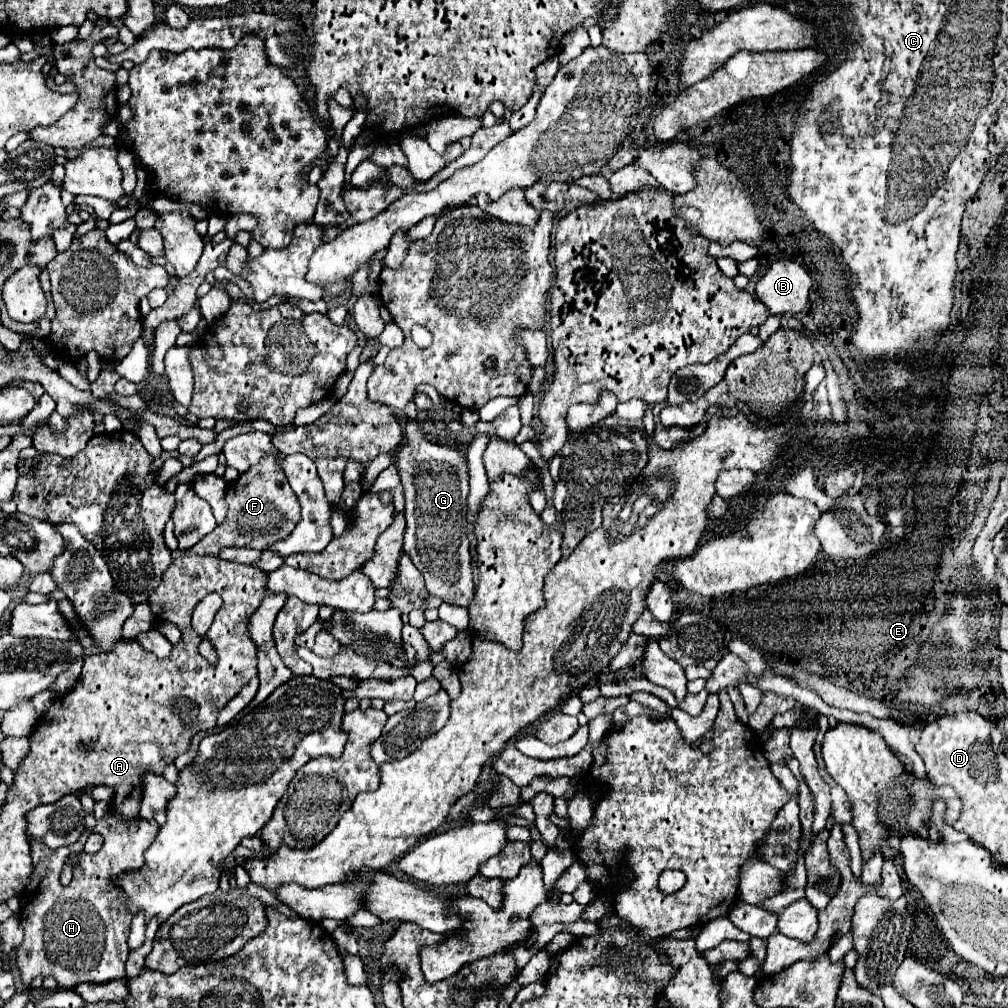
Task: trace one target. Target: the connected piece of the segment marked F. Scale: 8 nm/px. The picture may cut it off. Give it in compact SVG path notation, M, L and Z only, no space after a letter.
M262 460L260 464L252 466L248 472L240 474L238 480L226 486L226 504L228 514L222 524L218 524L208 536L204 536L194 548L186 550L188 554L216 556L224 548L254 548L254 550L270 550L278 540L284 540L300 522L298 512L298 498L290 488L282 468L276 460Z

